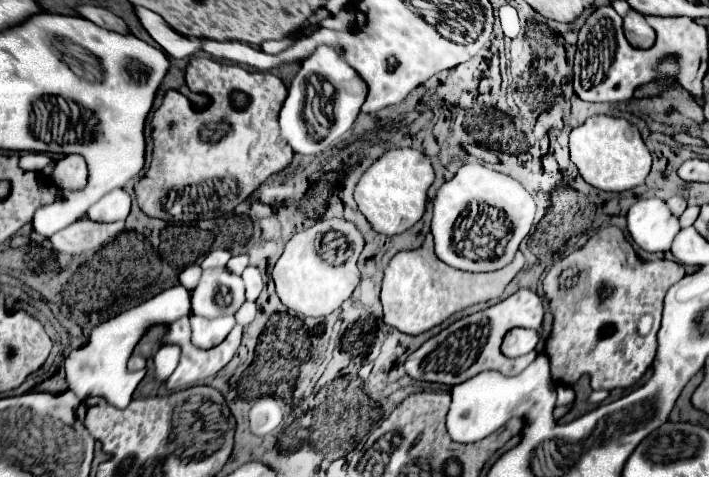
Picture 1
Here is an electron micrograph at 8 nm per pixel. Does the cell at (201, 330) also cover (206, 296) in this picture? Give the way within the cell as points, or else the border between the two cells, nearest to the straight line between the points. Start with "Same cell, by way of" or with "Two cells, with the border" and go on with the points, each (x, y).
Two cells, with the border (191, 314), (200, 317), (205, 317), (206, 319), (215, 319), (218, 317), (222, 317), (222, 315), (235, 315)

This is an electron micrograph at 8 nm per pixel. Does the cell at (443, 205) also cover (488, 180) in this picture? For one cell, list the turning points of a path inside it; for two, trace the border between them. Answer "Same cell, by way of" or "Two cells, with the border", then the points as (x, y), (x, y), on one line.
Same cell, by way of (465, 189)

